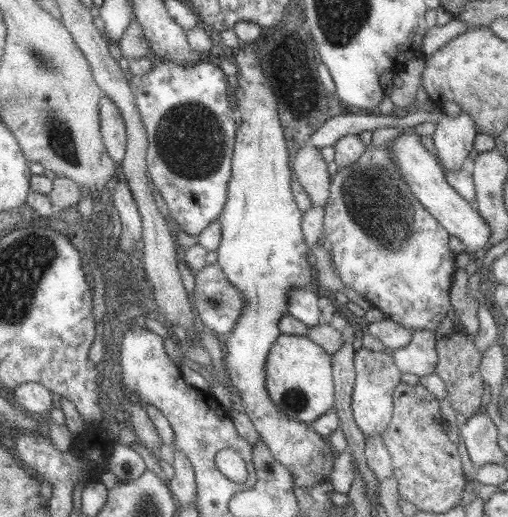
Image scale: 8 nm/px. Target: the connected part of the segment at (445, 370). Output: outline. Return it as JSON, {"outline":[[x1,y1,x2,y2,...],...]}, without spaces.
{"outline":[[451,332,446,337,435,341,437,353,437,364,435,365,435,375,445,383,445,400,451,406,456,415,468,419,472,415,479,413,482,409,480,401,484,393,484,382,479,373,481,353,474,346,471,335,462,335,460,332]]}

